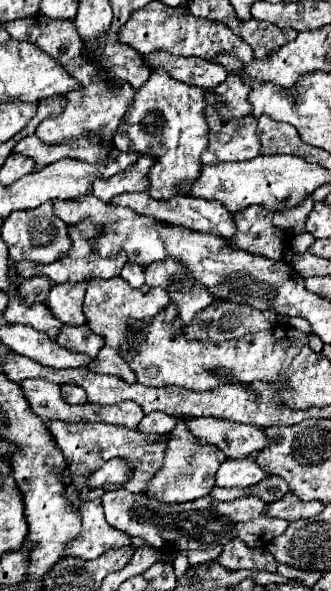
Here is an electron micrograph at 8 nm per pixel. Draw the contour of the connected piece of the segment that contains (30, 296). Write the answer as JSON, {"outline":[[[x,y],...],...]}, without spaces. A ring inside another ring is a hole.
{"outline":[[[30,277],[24,279],[18,287],[18,295],[24,303],[32,305],[32,303],[44,303],[48,301],[48,293],[50,293],[50,281],[46,277]]]}

